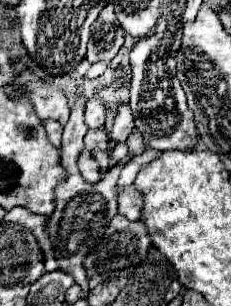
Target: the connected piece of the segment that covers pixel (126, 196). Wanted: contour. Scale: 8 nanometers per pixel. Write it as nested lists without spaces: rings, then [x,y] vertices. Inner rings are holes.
[[[134,186],[124,188],[118,196],[118,214],[126,216],[128,220],[140,220],[140,210],[142,210],[142,194]]]

